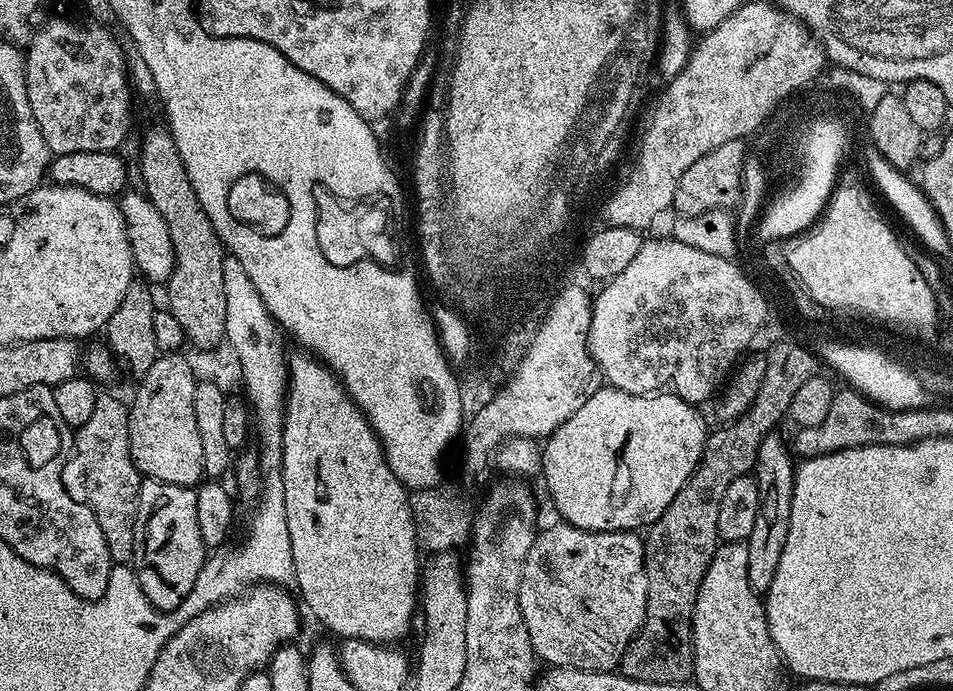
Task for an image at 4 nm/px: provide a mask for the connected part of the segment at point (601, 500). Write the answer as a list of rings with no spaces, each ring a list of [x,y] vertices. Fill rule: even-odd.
[[[602,386],[590,394],[586,403],[542,444],[542,481],[548,487],[553,506],[560,511],[559,519],[587,532],[647,529],[674,502],[678,490],[688,484],[692,472],[700,465],[710,428],[696,412],[697,405],[686,403],[673,392],[643,396]]]

